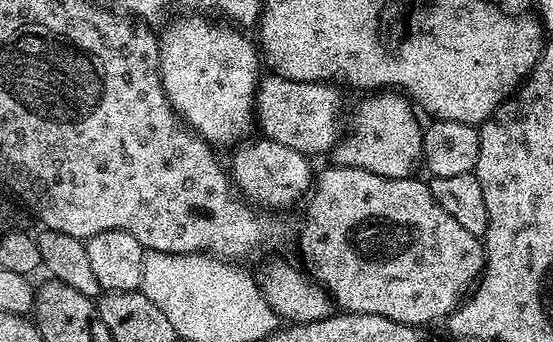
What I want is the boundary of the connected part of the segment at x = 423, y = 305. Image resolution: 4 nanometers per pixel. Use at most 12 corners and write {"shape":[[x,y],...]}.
{"shape":[[340,164],[299,224],[344,312],[428,326],[483,274],[430,183]]}

